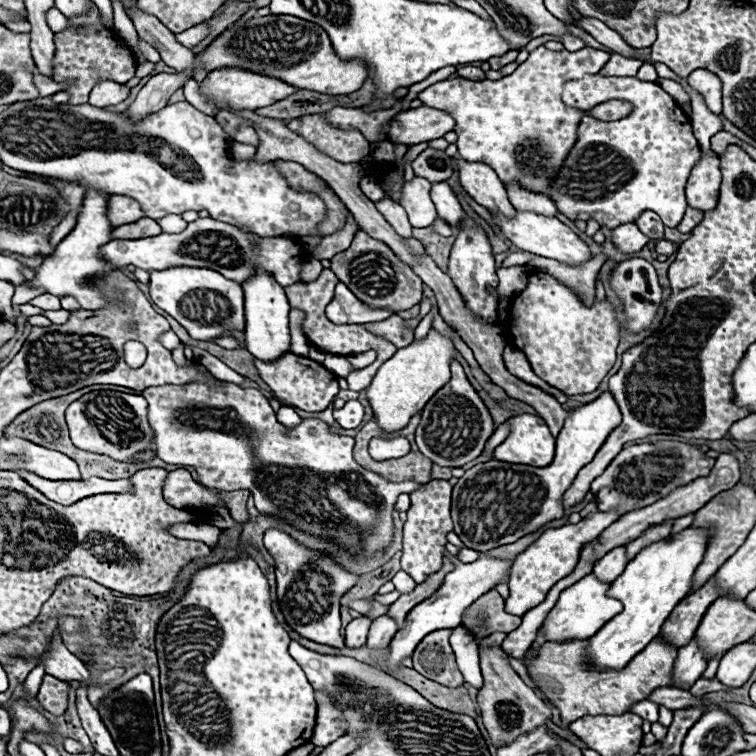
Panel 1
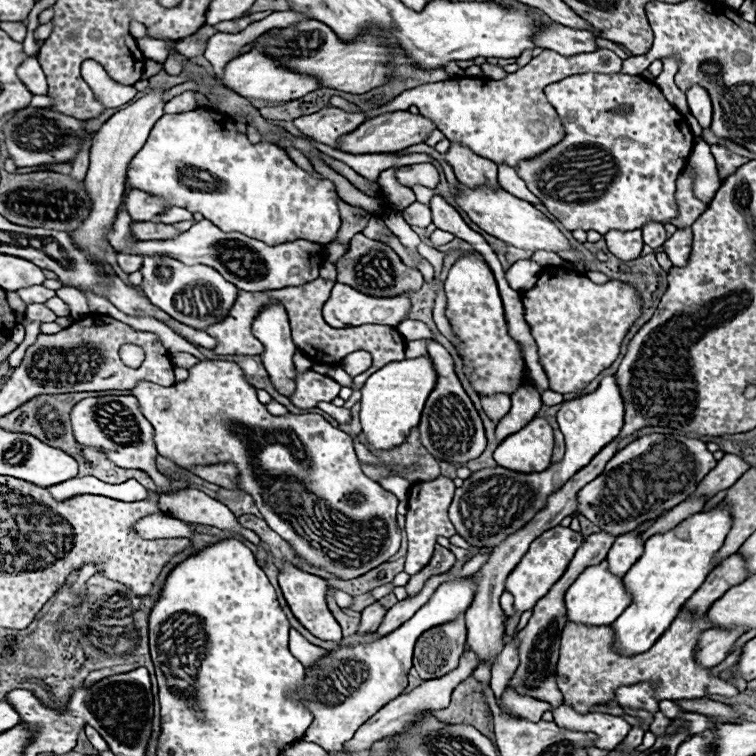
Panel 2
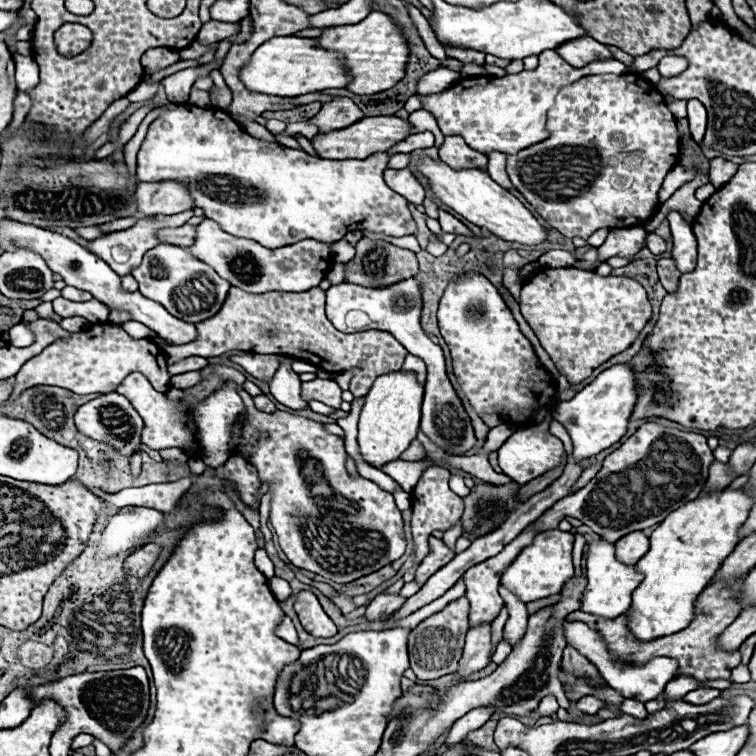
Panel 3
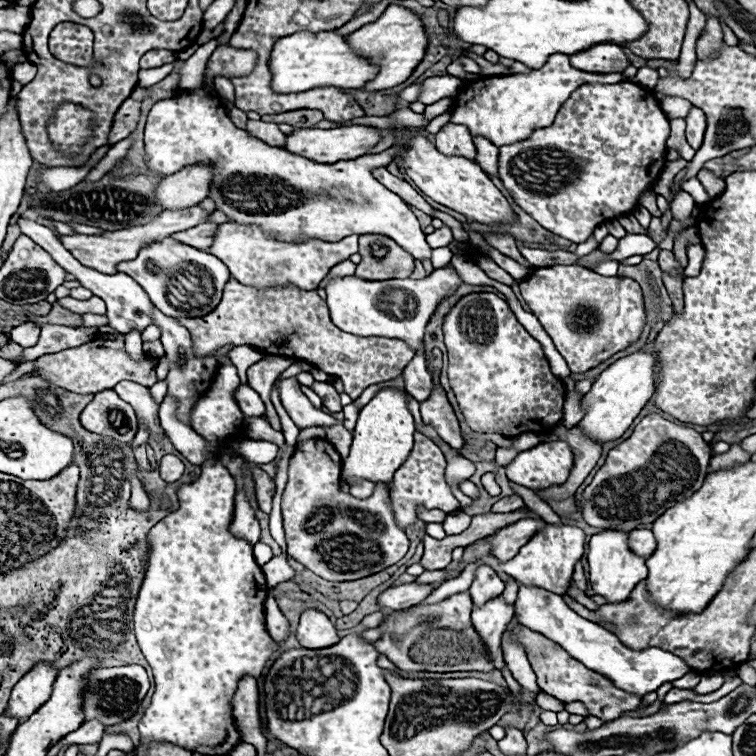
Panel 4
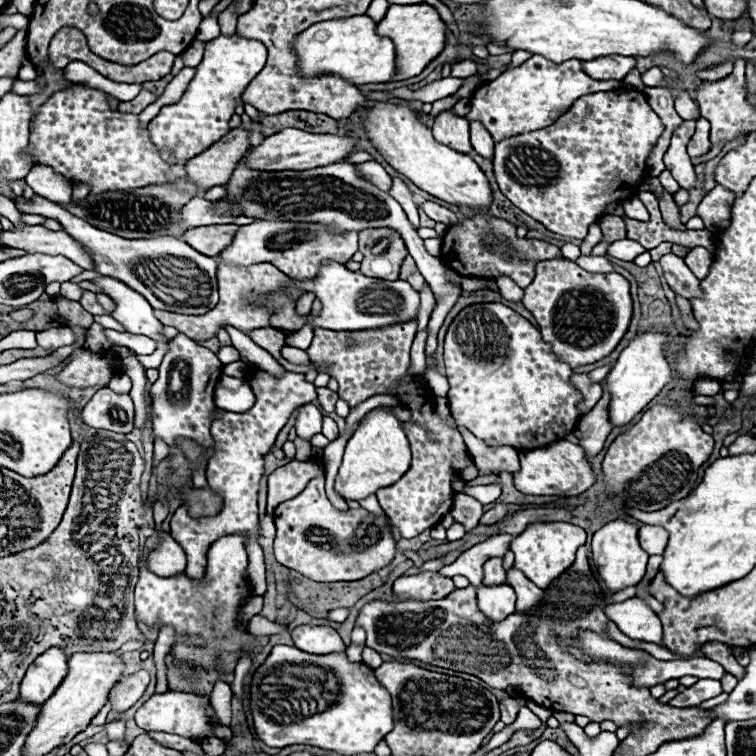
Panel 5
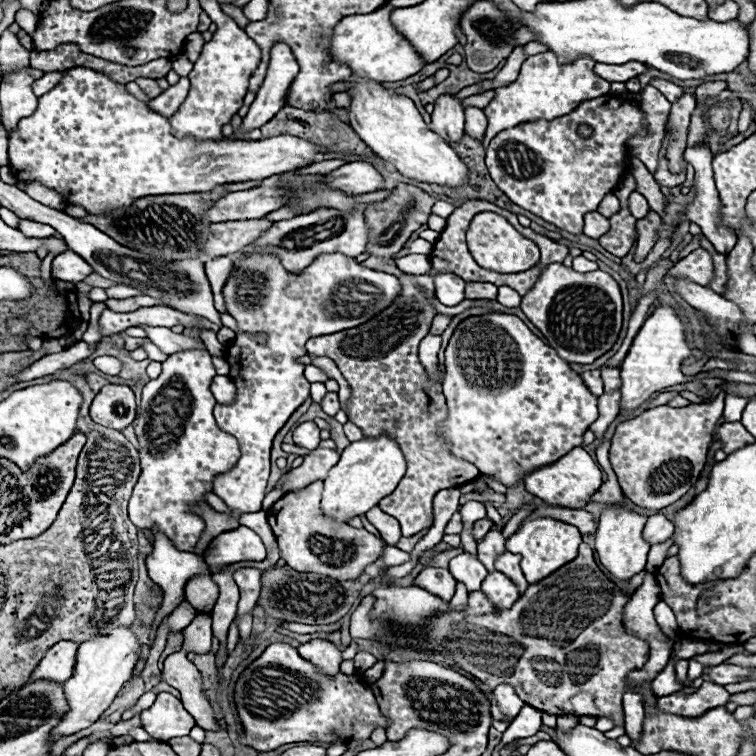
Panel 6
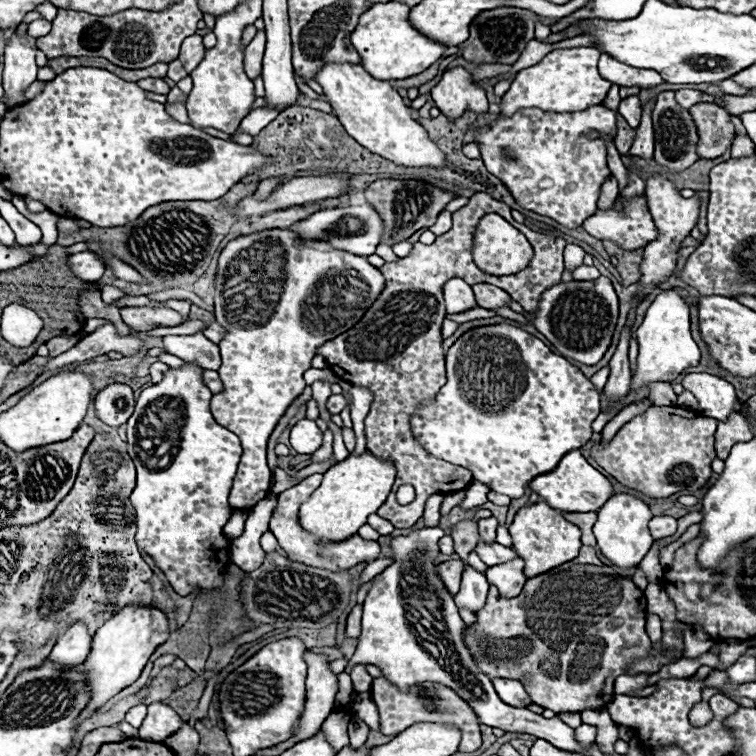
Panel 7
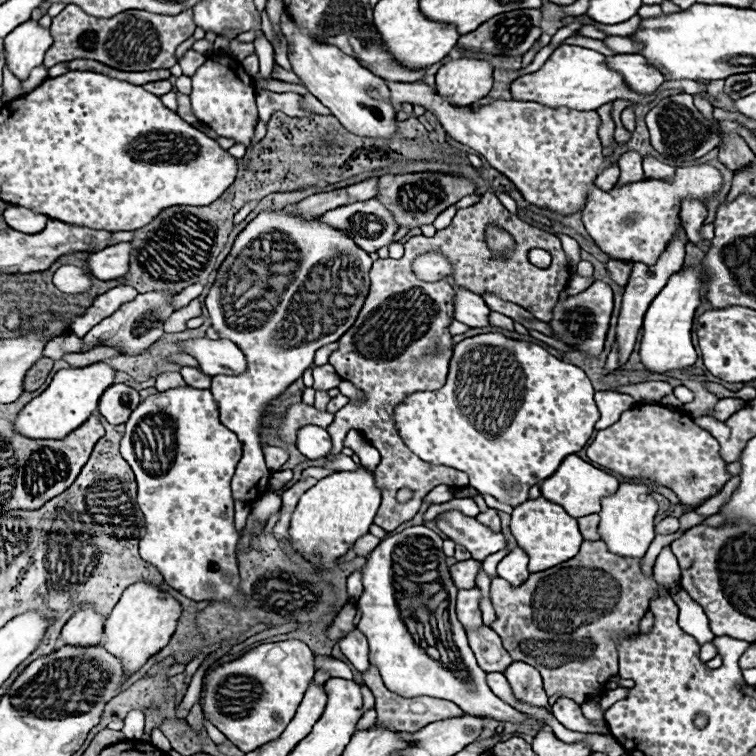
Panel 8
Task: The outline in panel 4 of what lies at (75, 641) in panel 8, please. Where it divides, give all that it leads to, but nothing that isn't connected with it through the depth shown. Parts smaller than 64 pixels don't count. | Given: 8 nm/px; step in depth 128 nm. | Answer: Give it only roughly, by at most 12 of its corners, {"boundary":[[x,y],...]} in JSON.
{"boundary":[[50,662],[14,686],[6,714],[28,718],[50,698],[58,670]]}

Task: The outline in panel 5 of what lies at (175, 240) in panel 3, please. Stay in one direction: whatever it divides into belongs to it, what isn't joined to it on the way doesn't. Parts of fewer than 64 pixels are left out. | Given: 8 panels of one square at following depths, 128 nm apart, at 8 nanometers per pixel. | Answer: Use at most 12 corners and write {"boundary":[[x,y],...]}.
{"boundary":[[238,224],[198,226],[184,234],[204,256],[222,254]]}

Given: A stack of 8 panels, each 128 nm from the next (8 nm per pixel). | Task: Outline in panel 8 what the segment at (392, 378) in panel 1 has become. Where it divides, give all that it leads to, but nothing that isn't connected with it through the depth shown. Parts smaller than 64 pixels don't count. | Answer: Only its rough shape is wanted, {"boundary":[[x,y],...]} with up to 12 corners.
{"boundary":[[368,470],[330,474],[288,528],[302,558],[336,568],[368,532],[380,490]]}

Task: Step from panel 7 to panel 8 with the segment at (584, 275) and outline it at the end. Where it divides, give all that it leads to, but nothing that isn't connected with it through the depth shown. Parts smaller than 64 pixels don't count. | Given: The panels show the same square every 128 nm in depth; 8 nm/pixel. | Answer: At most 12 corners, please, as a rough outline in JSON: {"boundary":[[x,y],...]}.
{"boundary":[[572,274],[566,292],[580,294],[594,282],[592,276],[584,278]]}

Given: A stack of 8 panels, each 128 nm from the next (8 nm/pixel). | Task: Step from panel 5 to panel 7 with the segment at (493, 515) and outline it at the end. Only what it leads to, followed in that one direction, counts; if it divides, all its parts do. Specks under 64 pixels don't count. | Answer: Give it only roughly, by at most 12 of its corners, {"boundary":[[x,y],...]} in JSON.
{"boundary":[[458,522],[452,538],[456,554],[466,562],[478,542],[478,524]]}

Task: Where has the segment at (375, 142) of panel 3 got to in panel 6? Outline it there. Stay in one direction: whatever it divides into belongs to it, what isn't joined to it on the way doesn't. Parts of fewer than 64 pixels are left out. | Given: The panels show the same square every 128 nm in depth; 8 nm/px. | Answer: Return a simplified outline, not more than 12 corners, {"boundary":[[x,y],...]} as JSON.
{"boundary":[[76,66],[10,134],[68,206],[212,192],[320,160],[294,138],[176,138]]}

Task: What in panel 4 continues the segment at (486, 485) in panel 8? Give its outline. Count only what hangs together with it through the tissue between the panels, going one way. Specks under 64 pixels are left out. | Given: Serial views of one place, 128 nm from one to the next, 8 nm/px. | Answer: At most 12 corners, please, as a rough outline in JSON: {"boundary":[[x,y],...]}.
{"boundary":[[496,294],[444,318],[474,432],[562,422],[564,382]]}

